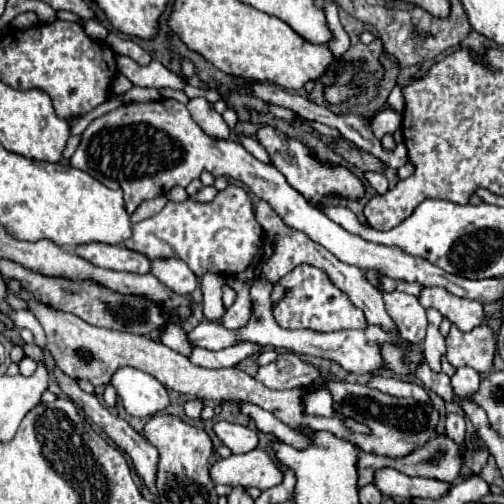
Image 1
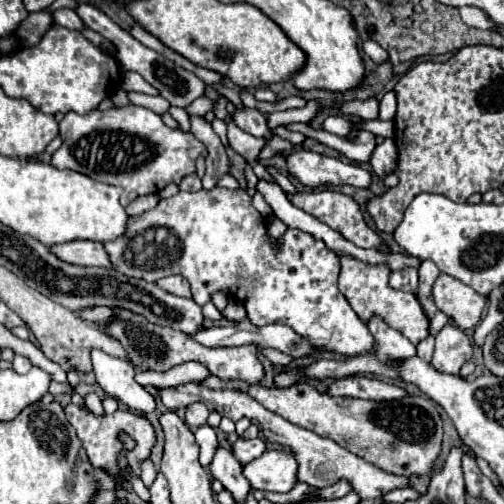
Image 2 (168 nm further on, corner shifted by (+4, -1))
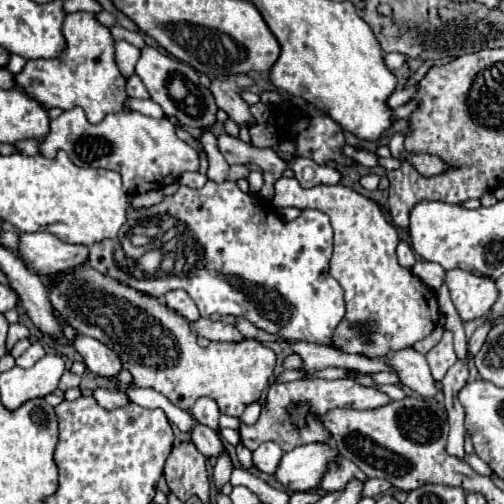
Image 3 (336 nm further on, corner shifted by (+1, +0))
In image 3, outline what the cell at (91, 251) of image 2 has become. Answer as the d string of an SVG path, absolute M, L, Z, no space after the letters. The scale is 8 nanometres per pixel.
M40 231L40 233L20 233L18 251L28 263L28 267L40 277L44 277L86 263L90 249L86 245L64 243L52 233Z

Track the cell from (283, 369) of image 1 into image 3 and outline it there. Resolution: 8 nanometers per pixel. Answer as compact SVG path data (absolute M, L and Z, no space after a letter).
M406 347L400 351L390 351L384 357L386 365L394 369L400 383L414 389L422 397L432 397L438 393L434 387L434 377L430 375L430 367L426 363L426 357L418 353L414 347Z

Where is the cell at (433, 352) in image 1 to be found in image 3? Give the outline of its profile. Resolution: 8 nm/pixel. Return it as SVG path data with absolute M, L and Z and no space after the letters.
M424 259L416 261L412 273L414 273L424 285L428 285L430 289L440 289L442 283L444 283L444 275L446 275L446 271L444 271L438 263L430 263L430 261L424 261Z

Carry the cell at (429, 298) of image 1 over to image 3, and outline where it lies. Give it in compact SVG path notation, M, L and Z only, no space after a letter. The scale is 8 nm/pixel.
M462 269L448 271L446 285L450 289L452 303L462 321L474 321L486 317L498 297L498 289L492 279Z

